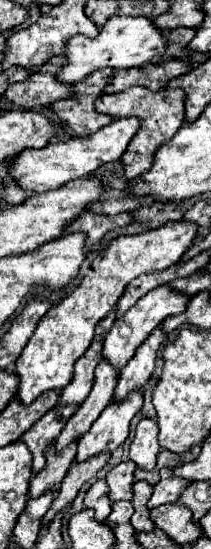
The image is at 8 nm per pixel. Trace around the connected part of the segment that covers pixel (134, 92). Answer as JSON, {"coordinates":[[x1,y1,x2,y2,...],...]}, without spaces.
{"coordinates":[[133,86,125,92,115,92,115,94,103,94,97,100,97,110,103,114,111,114,115,118,125,118,125,116,139,116,141,118,141,130,133,136,129,148,125,150,125,156,121,158,125,164,125,176,129,180,135,180,151,170,153,156,155,152,171,140,181,124,185,122,185,92,181,88,163,88,163,90,149,90,145,86]]}

